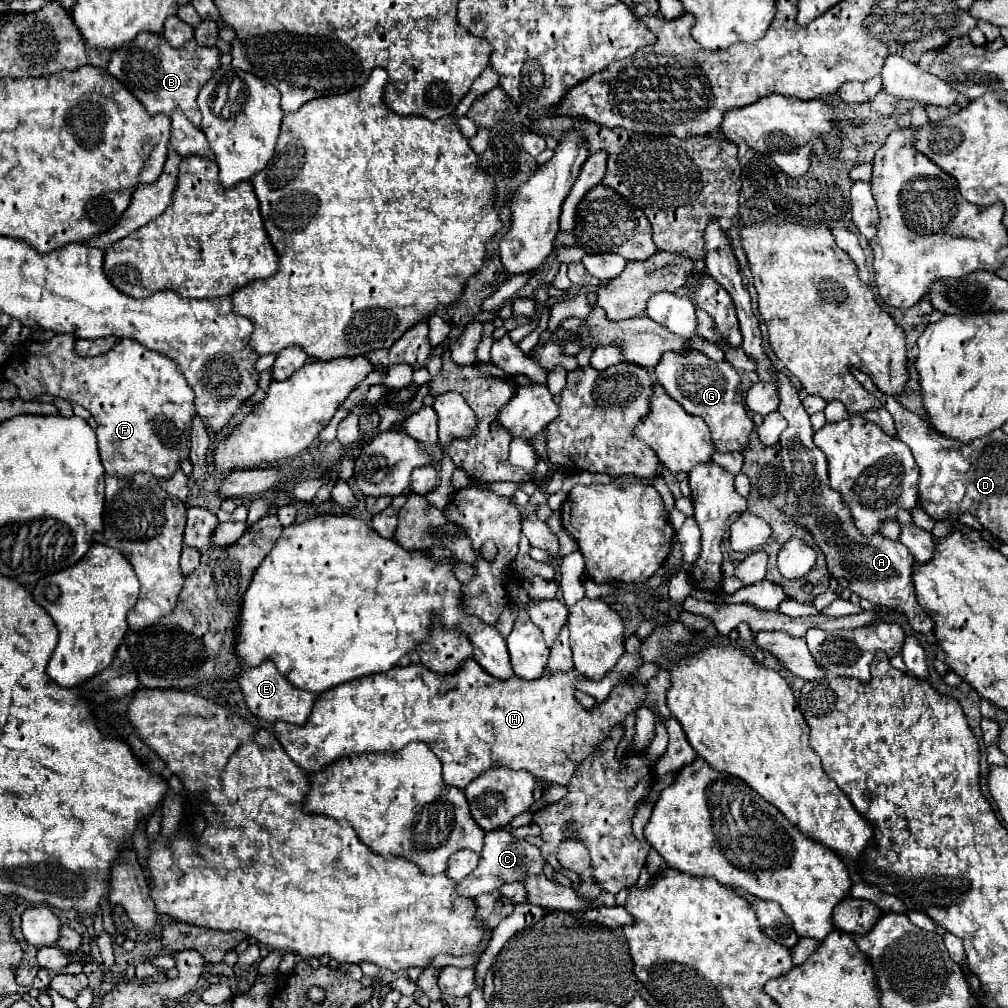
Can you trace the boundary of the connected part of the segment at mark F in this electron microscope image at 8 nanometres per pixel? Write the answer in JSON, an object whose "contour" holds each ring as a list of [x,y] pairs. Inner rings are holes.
{"contour":[[[57,334],[47,342],[23,342],[9,356],[3,368],[3,376],[19,388],[19,396],[23,400],[31,400],[39,394],[53,394],[87,408],[97,422],[99,454],[107,474],[125,478],[129,474],[149,472],[155,478],[169,478],[189,456],[195,394],[169,356],[157,354],[155,350],[145,350],[145,346],[133,342],[131,338],[119,340],[117,346],[109,350],[109,354],[101,354],[95,358],[81,358],[73,352],[73,334]]]}

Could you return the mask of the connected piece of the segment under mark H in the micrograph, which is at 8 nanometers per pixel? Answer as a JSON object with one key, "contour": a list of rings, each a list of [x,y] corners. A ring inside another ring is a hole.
{"contour":[[[467,658],[453,674],[435,674],[422,664],[395,666],[385,674],[363,676],[321,692],[305,724],[293,726],[277,720],[273,724],[273,734],[289,758],[309,774],[321,772],[337,758],[349,754],[393,752],[395,744],[401,744],[403,748],[411,740],[421,740],[425,744],[433,744],[433,752],[445,764],[445,784],[449,786],[465,788],[471,780],[497,766],[505,766],[509,770],[527,770],[537,778],[567,786],[577,766],[589,754],[595,754],[597,746],[607,740],[607,734],[611,734],[615,726],[621,726],[629,714],[635,714],[647,698],[645,684],[631,684],[629,678],[623,678],[603,702],[583,708],[575,698],[575,684],[583,680],[587,678],[577,674],[577,670],[549,672],[533,682],[525,682],[525,678],[517,676],[499,680],[489,676],[473,658]]]}

